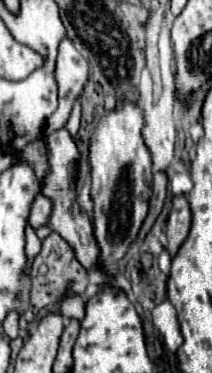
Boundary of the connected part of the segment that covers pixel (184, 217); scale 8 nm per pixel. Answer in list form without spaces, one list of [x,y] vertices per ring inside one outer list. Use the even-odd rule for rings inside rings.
[[[177,195],[173,197],[173,207],[167,219],[167,251],[169,255],[177,255],[177,251],[181,249],[181,245],[185,243],[187,235],[189,235],[189,225],[191,225],[191,211],[189,211],[189,203],[185,195]]]

